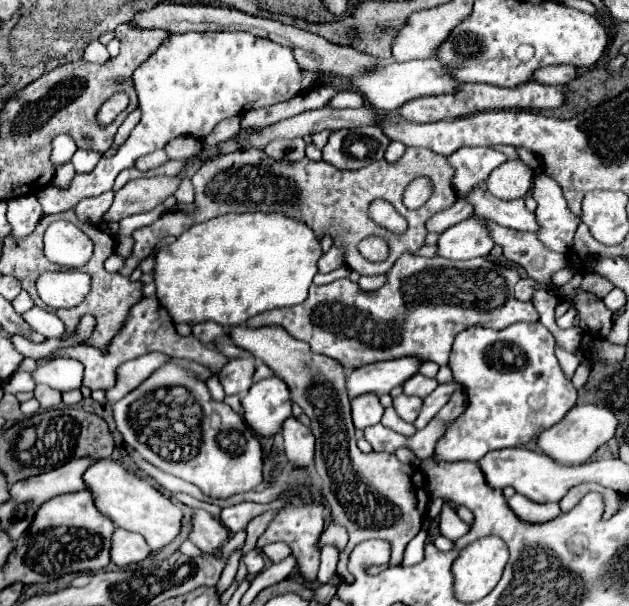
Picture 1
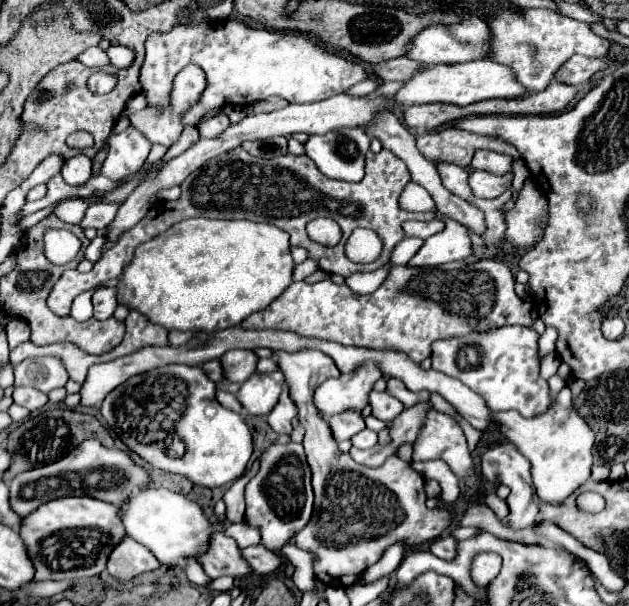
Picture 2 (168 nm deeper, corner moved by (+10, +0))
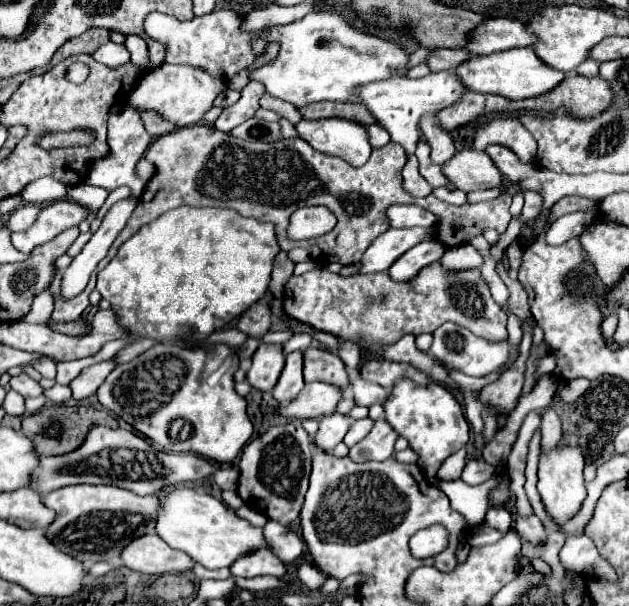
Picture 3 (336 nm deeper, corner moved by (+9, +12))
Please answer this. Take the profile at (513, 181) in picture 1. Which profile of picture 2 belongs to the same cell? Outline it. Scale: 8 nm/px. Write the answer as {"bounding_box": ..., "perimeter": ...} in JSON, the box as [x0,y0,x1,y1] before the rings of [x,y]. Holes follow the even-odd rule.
{"bounding_box":[468,170,512,198],"perimeter":[[[472,170],[468,184],[476,198],[498,198],[504,190],[512,186],[512,174],[496,176],[484,170]]]}

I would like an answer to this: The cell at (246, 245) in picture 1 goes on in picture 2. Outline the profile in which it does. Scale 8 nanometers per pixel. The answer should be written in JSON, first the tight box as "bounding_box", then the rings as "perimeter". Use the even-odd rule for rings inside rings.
{"bounding_box":[116,218,294,334],"perimeter":[[[188,218],[134,250],[134,258],[126,264],[120,282],[116,284],[116,300],[128,310],[142,312],[152,324],[164,326],[166,330],[212,334],[224,328],[240,326],[252,312],[270,306],[276,296],[292,284],[292,268],[294,260],[290,256],[288,236],[272,224],[254,224],[250,220]]]}

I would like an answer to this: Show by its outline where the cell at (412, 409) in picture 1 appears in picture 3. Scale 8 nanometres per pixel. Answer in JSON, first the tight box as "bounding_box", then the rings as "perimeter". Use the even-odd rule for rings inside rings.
{"bounding_box":[351,378,389,406],"perimeter":[[[355,378],[351,380],[351,390],[355,396],[355,402],[361,406],[373,406],[373,404],[383,404],[389,398],[389,390],[385,390],[379,384],[371,384],[367,380]]]}

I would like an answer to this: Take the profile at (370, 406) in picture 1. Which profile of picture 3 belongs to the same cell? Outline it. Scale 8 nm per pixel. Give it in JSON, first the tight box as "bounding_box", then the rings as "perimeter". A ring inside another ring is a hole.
{"bounding_box":[313,412,351,452],"perimeter":[[[335,412],[335,414],[331,414],[331,416],[325,416],[325,418],[319,422],[319,430],[317,430],[313,442],[315,442],[319,448],[325,448],[325,450],[331,452],[331,450],[343,440],[343,436],[347,434],[349,426],[351,426],[351,420],[349,420],[349,416],[345,416],[345,414]]]}

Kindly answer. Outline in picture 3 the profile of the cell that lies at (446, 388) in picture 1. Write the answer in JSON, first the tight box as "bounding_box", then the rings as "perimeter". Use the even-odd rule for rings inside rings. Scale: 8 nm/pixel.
{"bounding_box":[349,418,399,462],"perimeter":[[[381,418],[361,442],[349,448],[349,458],[355,462],[387,460],[393,454],[393,444],[397,438],[399,434],[395,432],[395,428],[385,418]]]}

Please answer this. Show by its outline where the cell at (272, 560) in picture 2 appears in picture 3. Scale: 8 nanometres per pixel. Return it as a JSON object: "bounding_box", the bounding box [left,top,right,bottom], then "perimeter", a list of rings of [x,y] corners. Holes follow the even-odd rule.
{"bounding_box":[263,520,303,562],"perimeter":[[[267,520],[263,526],[263,538],[269,546],[269,550],[281,560],[281,562],[293,562],[303,552],[303,540],[297,532],[289,530],[283,524],[277,524],[275,520]]]}

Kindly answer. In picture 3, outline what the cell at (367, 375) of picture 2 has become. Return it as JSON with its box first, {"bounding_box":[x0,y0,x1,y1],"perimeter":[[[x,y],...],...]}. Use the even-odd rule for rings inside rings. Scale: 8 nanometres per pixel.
{"bounding_box":[279,382,343,418],"perimeter":[[[311,382],[305,384],[305,388],[299,392],[299,396],[279,408],[281,416],[287,418],[319,418],[333,414],[337,408],[337,402],[343,400],[343,390],[327,384],[327,382]]]}

